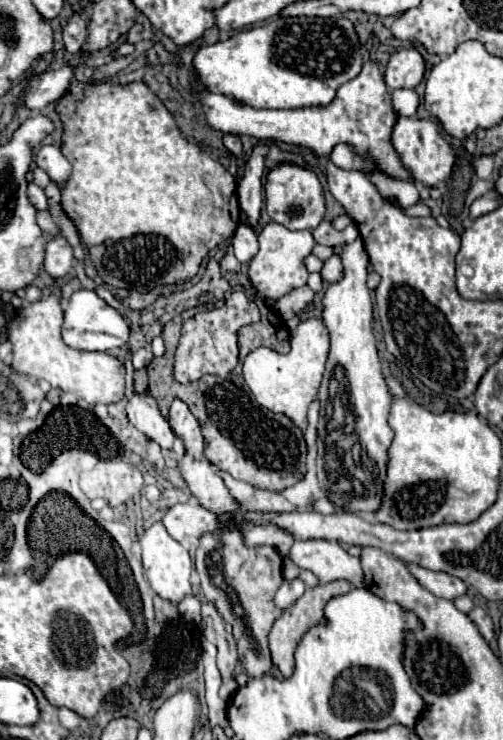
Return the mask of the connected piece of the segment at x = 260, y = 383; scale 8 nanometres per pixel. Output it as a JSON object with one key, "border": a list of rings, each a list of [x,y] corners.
{"border":[[[315,317],[303,319],[291,333],[291,351],[281,355],[267,347],[259,347],[243,361],[243,377],[257,403],[273,413],[287,415],[301,431],[307,429],[307,409],[317,399],[317,389],[329,355],[329,331]]]}

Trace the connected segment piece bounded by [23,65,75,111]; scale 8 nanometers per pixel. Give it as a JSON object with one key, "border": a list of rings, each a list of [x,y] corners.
{"border":[[[65,65],[61,69],[45,71],[45,73],[37,75],[35,79],[29,81],[23,103],[33,111],[39,111],[45,105],[55,103],[69,89],[69,83],[73,79],[73,71],[75,71],[75,67]]]}

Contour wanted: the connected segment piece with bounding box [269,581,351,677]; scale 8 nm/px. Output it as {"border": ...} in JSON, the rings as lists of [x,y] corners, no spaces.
{"border":[[[331,581],[327,585],[317,585],[313,589],[307,589],[299,601],[285,609],[283,615],[273,623],[273,629],[269,633],[269,649],[271,649],[271,655],[273,655],[273,663],[277,665],[277,669],[281,671],[283,677],[291,677],[293,673],[293,667],[295,667],[295,659],[293,659],[293,653],[295,653],[295,647],[299,645],[301,637],[313,627],[317,625],[321,619],[323,619],[323,607],[327,605],[329,599],[337,597],[337,595],[345,595],[347,591],[351,591],[351,585],[347,581]]]}

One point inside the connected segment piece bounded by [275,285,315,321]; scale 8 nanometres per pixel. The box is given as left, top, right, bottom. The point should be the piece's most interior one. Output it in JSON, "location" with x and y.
{"location":[288,306]}

